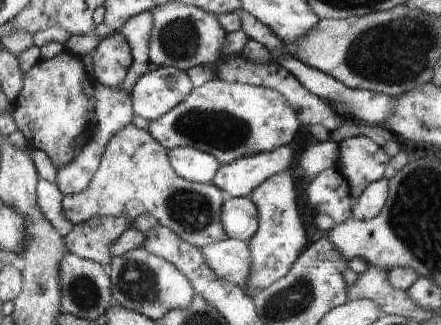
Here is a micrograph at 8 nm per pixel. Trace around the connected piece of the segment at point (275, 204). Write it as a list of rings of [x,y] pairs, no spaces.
[[[288,171],[280,172],[280,174],[272,176],[270,180],[266,180],[249,197],[256,203],[260,212],[258,234],[249,242],[252,250],[252,262],[254,262],[252,264],[252,280],[248,280],[248,288],[243,288],[246,294],[253,296],[290,274],[296,260],[303,255],[308,234],[306,234],[302,214],[298,208],[296,184]]]

